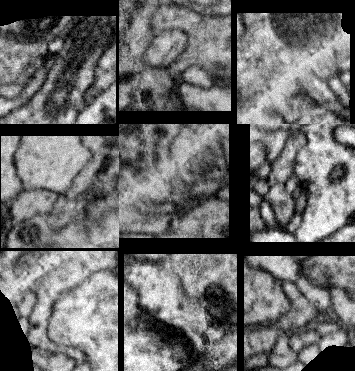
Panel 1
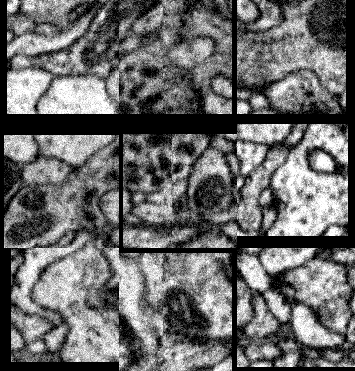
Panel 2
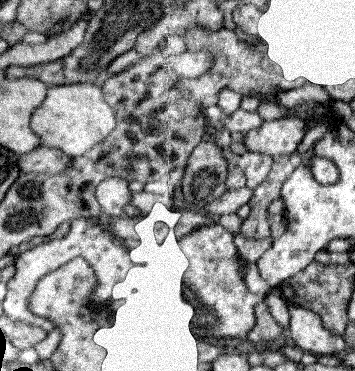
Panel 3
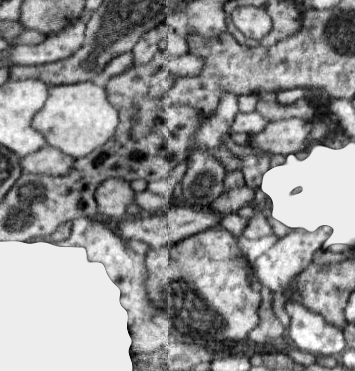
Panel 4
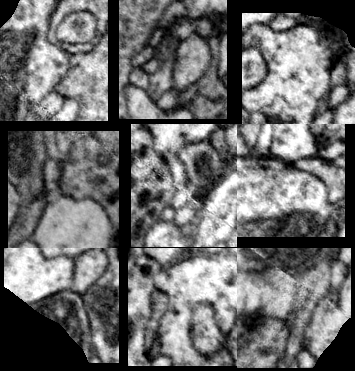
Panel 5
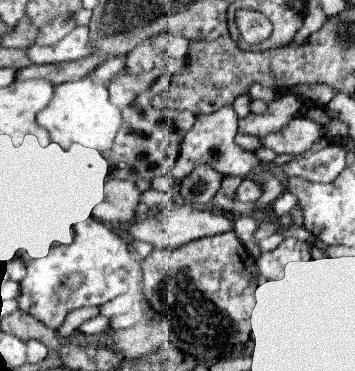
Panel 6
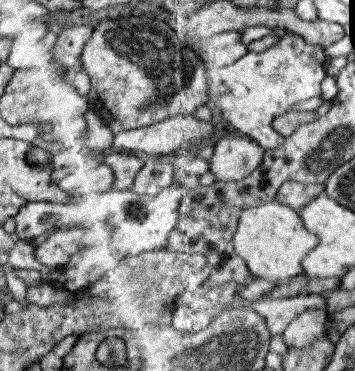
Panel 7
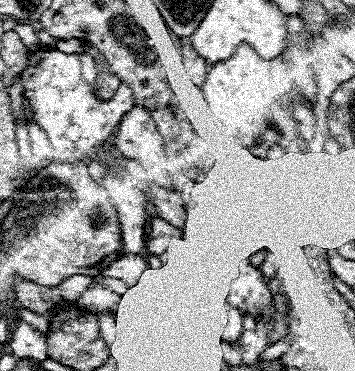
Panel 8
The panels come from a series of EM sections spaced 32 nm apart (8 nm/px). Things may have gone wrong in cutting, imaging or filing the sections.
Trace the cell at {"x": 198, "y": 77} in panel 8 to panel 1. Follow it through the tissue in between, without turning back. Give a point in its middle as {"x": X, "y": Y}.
{"x": 29, "y": 203}

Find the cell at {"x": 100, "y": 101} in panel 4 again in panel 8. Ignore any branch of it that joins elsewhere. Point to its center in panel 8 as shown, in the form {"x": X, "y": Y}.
{"x": 238, "y": 92}

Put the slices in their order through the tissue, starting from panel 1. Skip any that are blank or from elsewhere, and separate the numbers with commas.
1, 2, 3, 4, 5, 6, 7, 8

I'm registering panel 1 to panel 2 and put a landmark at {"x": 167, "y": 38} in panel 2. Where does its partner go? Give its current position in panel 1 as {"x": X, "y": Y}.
{"x": 133, "y": 42}

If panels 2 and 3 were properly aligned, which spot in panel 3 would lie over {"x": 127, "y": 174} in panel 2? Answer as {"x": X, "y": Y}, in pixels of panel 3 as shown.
{"x": 123, "y": 164}

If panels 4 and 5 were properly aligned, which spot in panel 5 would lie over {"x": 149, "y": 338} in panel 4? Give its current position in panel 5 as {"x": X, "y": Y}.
{"x": 281, "y": 293}

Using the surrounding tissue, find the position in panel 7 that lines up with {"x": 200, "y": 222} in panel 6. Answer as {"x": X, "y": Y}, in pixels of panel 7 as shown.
{"x": 150, "y": 143}

